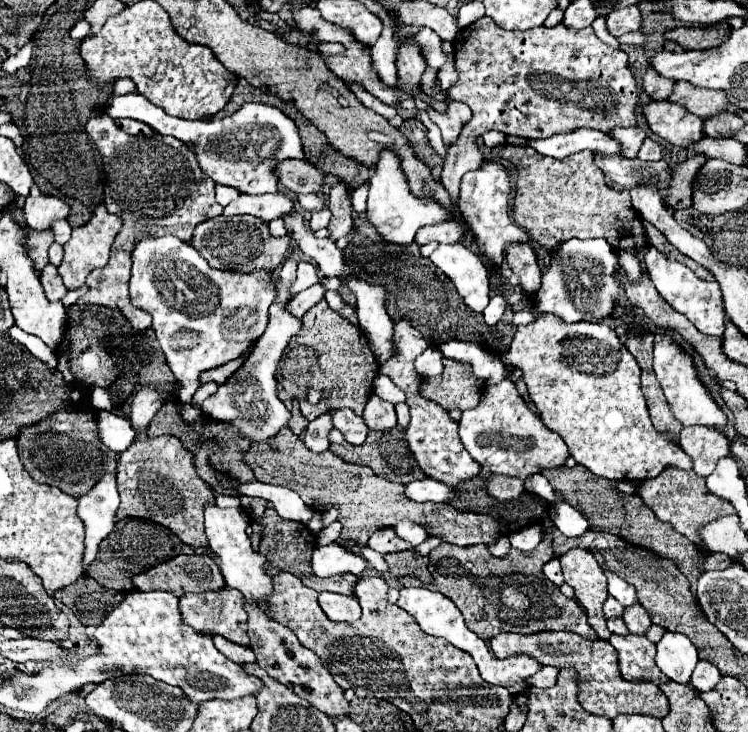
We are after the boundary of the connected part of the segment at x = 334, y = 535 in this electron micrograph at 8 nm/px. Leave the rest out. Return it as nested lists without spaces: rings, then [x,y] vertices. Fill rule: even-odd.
[[[336,519],[334,523],[330,523],[328,527],[324,527],[318,535],[318,543],[330,543],[330,541],[336,541],[340,537],[340,529],[342,529],[342,523]]]

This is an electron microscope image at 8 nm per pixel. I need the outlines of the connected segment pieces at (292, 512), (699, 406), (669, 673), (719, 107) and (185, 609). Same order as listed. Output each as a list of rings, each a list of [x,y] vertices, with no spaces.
[[[224,481],[224,487],[236,487],[238,493],[242,493],[242,495],[262,497],[262,499],[274,503],[274,509],[284,519],[306,523],[312,515],[312,509],[298,497],[298,493],[294,493],[292,489],[286,489],[286,487],[276,487],[276,485],[268,485],[268,483],[260,483],[260,481],[250,481],[250,483]]]
[[[668,333],[660,335],[660,341],[654,343],[654,373],[664,389],[672,415],[682,425],[710,425],[710,427],[720,427],[720,429],[726,427],[728,423],[726,413],[714,401],[708,387],[704,383],[698,383],[698,369],[694,365],[694,359],[678,343],[674,343]]]
[[[666,631],[664,637],[658,641],[656,663],[668,679],[688,683],[690,675],[698,663],[698,649],[684,633],[670,633]]]
[[[678,81],[674,85],[674,91],[668,97],[668,101],[684,105],[686,109],[690,109],[694,115],[698,115],[702,119],[730,111],[726,93],[714,91],[714,89],[704,89],[704,87],[694,87],[686,81]]]
[[[222,587],[212,593],[188,593],[186,597],[180,597],[180,611],[184,621],[192,625],[196,631],[220,633],[238,645],[248,645],[248,633],[246,633],[248,613],[244,609],[244,595],[240,591]]]

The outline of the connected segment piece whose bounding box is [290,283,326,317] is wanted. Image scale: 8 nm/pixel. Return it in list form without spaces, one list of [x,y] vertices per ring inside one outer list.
[[[316,283],[312,287],[308,287],[306,291],[298,293],[292,301],[290,301],[290,311],[296,315],[296,317],[302,317],[310,307],[314,307],[318,301],[324,299],[324,293],[326,293],[326,287],[322,283]]]

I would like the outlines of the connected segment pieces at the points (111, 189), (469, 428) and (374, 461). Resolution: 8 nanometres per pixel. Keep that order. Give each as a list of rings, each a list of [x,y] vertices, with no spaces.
[[[108,115],[92,117],[86,123],[86,133],[98,147],[104,161],[104,203],[108,211],[114,211],[122,217],[124,225],[110,249],[110,261],[106,263],[106,267],[90,271],[90,277],[86,279],[90,291],[74,305],[74,309],[68,311],[68,315],[78,317],[78,313],[86,305],[100,303],[120,309],[134,329],[148,329],[152,325],[150,315],[142,309],[134,309],[128,295],[132,267],[130,257],[134,245],[154,235],[174,235],[180,241],[190,241],[196,225],[210,217],[218,217],[224,207],[218,205],[218,201],[214,199],[214,181],[210,181],[210,177],[206,177],[202,169],[198,169],[194,153],[190,153],[190,149],[176,137],[128,135],[120,131],[114,119],[110,119]]]
[[[508,379],[488,387],[474,409],[462,411],[458,425],[458,433],[466,451],[492,473],[522,479],[542,471],[544,467],[560,467],[570,455],[562,437],[558,437],[558,433],[550,433],[550,429],[542,425],[540,417],[526,407],[514,383]]]
[[[386,429],[386,431],[370,431],[366,441],[362,445],[350,445],[350,443],[342,443],[342,445],[330,445],[330,451],[334,455],[338,455],[340,459],[348,461],[348,463],[358,463],[358,465],[366,465],[370,467],[376,475],[388,479],[388,481],[396,481],[396,483],[410,483],[416,479],[424,479],[426,475],[422,473],[422,469],[418,467],[412,451],[408,449],[402,429]]]

